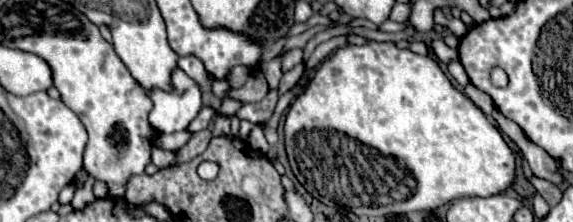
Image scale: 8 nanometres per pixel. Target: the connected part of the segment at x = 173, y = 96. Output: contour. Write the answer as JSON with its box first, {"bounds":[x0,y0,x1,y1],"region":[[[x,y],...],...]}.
{"bounds":[147,69,203,133],"region":[[[173,69],[171,87],[173,87],[171,91],[163,89],[147,91],[149,99],[153,101],[149,123],[157,133],[187,131],[189,123],[203,109],[201,87],[183,69]]]}

